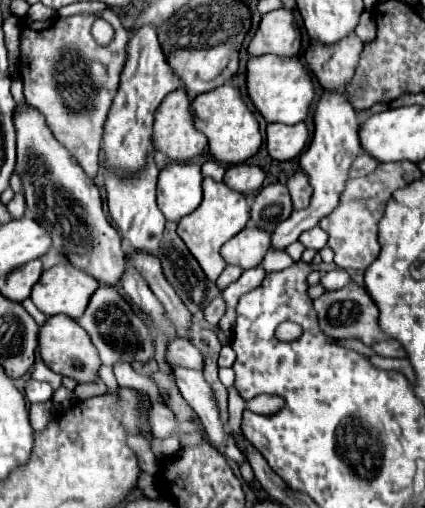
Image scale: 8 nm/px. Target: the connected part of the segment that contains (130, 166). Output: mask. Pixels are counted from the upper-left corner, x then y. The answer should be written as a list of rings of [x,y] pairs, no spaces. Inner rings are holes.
[[[141,26],[131,30],[129,42],[127,42],[127,60],[121,72],[119,90],[113,98],[105,132],[103,132],[103,150],[107,154],[107,168],[117,168],[119,174],[137,172],[145,166],[145,158],[149,152],[155,152],[155,146],[151,142],[151,130],[153,130],[153,112],[163,102],[163,98],[177,90],[181,86],[181,80],[177,74],[169,68],[165,54],[159,46],[157,34],[153,26]]]

